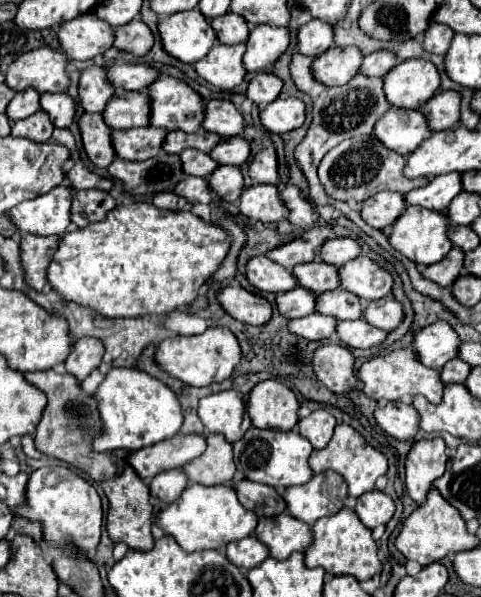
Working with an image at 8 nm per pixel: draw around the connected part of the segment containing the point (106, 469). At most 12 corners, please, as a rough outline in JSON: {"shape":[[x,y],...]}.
{"shape":[[24,373],[48,397],[36,449],[110,501],[114,543],[152,549],[150,489],[124,449],[96,453],[96,397],[70,373]]}

